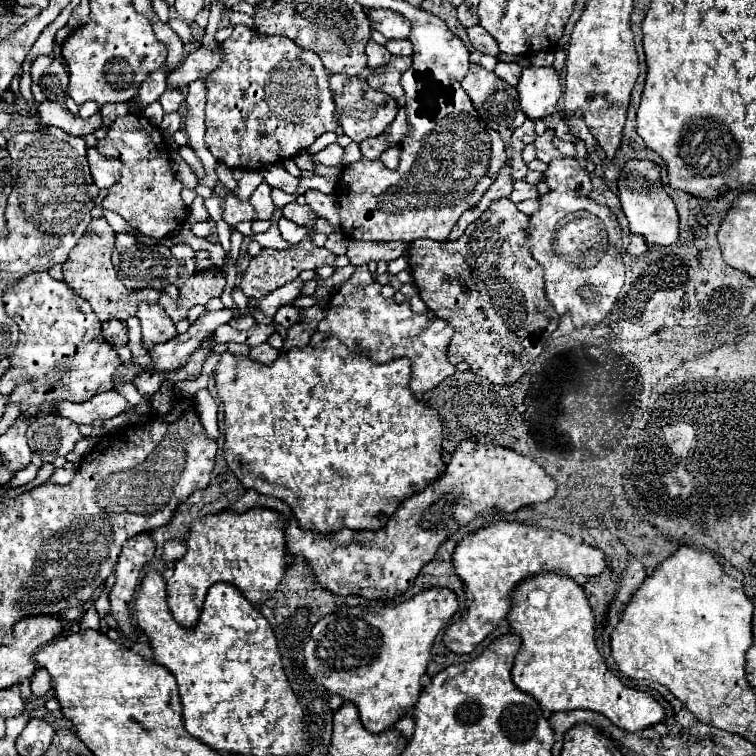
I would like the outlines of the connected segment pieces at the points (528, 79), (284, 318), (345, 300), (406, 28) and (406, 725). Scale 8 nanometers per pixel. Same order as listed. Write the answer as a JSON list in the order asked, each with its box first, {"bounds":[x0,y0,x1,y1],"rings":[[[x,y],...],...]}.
[{"bounds":[518,66,562,120],"rings":[[[528,66],[522,70],[518,82],[520,108],[532,120],[552,114],[562,94],[560,76],[554,66]]]},{"bounds":[274,304,300,326],"rings":[[[286,304],[286,306],[282,306],[282,308],[276,312],[274,320],[276,320],[278,324],[282,324],[282,326],[290,326],[290,324],[294,324],[296,320],[300,320],[300,310],[294,308],[292,304]]]},{"bounds":[316,264,454,392],"rings":[[[367,264],[357,267],[356,274],[330,298],[328,314],[318,322],[316,332],[326,338],[336,336],[350,352],[366,350],[370,360],[376,364],[390,362],[394,358],[410,358],[412,362],[412,392],[426,392],[438,386],[446,376],[454,374],[454,366],[448,362],[448,344],[452,336],[452,326],[446,320],[414,314],[408,302],[396,302],[394,298],[384,298],[380,284],[374,280]]]},{"bounds":[368,8,410,40],"rings":[[[374,8],[368,10],[368,18],[370,18],[370,26],[378,32],[382,32],[388,40],[390,38],[408,38],[410,32],[410,24],[408,18],[400,16],[394,10],[382,10],[382,8]]]},{"bounds":[394,714,414,738],"rings":[[[408,714],[408,716],[404,716],[404,718],[400,718],[396,724],[394,724],[394,728],[396,730],[400,730],[406,738],[410,738],[412,736],[412,732],[414,732],[414,718]]]}]

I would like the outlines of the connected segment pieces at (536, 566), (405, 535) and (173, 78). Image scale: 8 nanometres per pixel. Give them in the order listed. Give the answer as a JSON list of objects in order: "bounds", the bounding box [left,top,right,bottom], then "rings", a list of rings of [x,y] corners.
[{"bounds":[444,520,606,654],"rings":[[[500,520],[458,542],[454,552],[454,568],[466,586],[470,606],[466,616],[446,630],[444,644],[456,654],[470,654],[498,626],[498,622],[508,616],[512,608],[512,590],[520,582],[544,572],[586,580],[604,572],[606,556],[602,550],[590,544],[578,544],[568,534],[558,530],[542,530]]]},{"bounds":[286,440,556,598],"rings":[[[468,440],[468,442],[462,442],[458,450],[452,454],[452,460],[448,462],[444,476],[428,484],[420,494],[414,494],[406,502],[402,502],[396,514],[388,520],[384,528],[374,530],[374,532],[342,530],[334,536],[322,536],[322,534],[302,530],[296,524],[296,518],[290,516],[286,522],[286,548],[290,556],[304,558],[312,576],[322,584],[322,588],[326,588],[332,594],[338,594],[338,596],[356,594],[362,598],[398,598],[400,594],[410,590],[422,566],[434,558],[436,550],[446,538],[458,532],[460,524],[472,522],[476,516],[480,516],[480,512],[486,512],[486,510],[514,512],[528,504],[546,502],[554,496],[554,492],[556,492],[556,482],[532,458],[520,456],[496,444],[478,444],[478,442]]]},{"bounds":[168,46,222,90],"rings":[[[218,46],[214,52],[204,50],[204,48],[196,50],[194,54],[186,56],[184,62],[182,62],[176,70],[172,70],[172,72],[168,74],[168,88],[186,90],[190,82],[194,82],[194,80],[198,80],[198,78],[204,78],[204,76],[208,76],[212,70],[216,70],[218,64],[220,64],[220,60],[222,60],[222,50],[220,50],[220,46]]]}]

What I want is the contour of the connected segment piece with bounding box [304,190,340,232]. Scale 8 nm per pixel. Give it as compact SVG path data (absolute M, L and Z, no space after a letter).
M306 190L304 196L306 196L312 212L316 212L316 216L328 220L330 226L334 228L334 232L340 232L340 216L338 216L338 204L336 204L334 194L322 194L318 190Z

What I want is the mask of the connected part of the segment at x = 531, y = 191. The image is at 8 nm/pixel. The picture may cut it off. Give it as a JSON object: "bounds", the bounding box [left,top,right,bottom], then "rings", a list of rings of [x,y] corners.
{"bounds":[510,180,538,204],"rings":[[[516,180],[516,182],[514,182],[514,190],[512,190],[512,194],[510,194],[510,200],[518,204],[518,202],[522,202],[522,200],[536,198],[536,196],[538,196],[536,186],[528,184],[526,180]]]}

